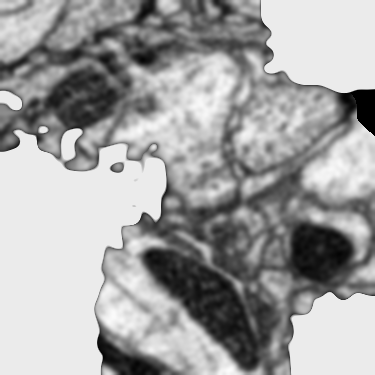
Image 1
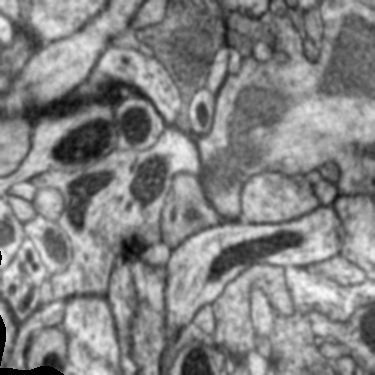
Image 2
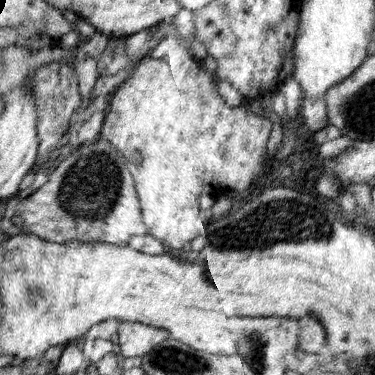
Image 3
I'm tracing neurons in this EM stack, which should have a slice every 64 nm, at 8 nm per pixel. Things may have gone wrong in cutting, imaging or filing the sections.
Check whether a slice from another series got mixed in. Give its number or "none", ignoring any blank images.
2

